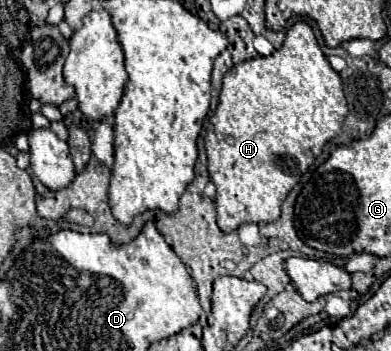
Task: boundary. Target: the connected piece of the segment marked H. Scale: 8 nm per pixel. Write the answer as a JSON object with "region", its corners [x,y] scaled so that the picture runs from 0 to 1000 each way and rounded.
{"region":[[[765,60],[729,105],[719,140],[688,162],[637,168],[586,197],[570,219],[570,254],[560,299],[529,356],[524,425],[529,487],[555,538],[555,641],[570,664],[601,658],[621,635],[693,635],[719,613],[719,578],[739,544],[765,521],[770,499],[790,481],[806,447],[821,442],[831,407],[872,379],[877,339],[887,328],[887,288],[867,208],[847,197],[801,83]]]}

